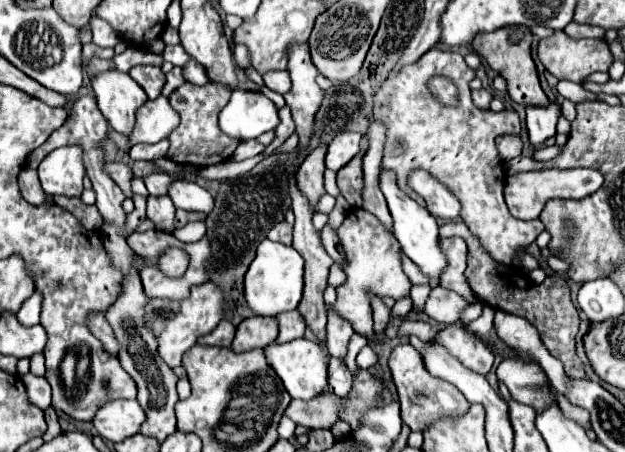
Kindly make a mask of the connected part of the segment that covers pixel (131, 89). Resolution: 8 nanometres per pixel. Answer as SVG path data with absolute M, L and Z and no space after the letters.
M110 69L92 77L92 89L98 101L98 109L110 127L130 135L134 127L134 111L148 101L140 85L134 83L128 73Z

